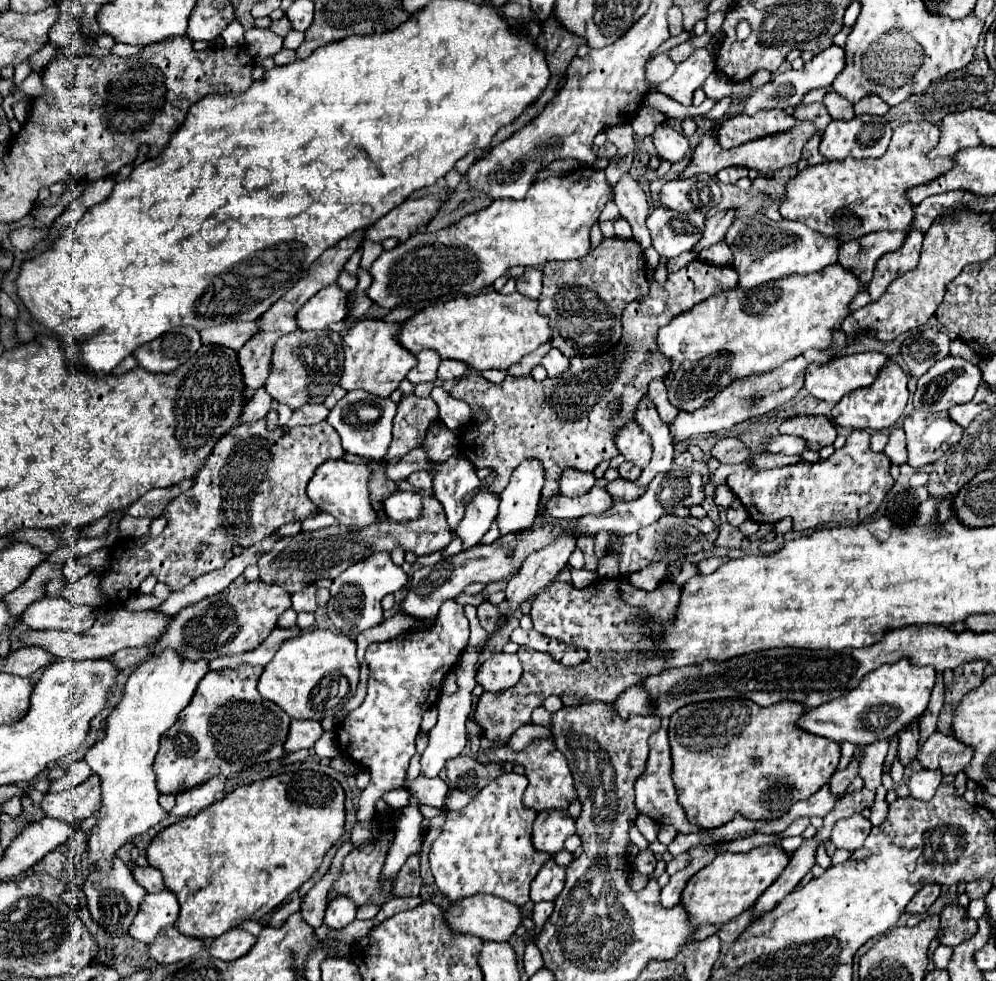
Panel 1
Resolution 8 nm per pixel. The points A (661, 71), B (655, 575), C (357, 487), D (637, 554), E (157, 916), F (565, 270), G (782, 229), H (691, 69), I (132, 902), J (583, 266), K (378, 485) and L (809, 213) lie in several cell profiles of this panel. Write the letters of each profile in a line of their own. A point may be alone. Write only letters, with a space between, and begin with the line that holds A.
A
B
C
D
E
F J
G
H
I
K
L

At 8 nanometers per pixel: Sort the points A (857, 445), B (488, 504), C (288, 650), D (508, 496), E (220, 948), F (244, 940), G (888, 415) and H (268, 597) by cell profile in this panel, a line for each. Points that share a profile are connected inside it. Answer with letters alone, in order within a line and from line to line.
A
B
C
D
E F
G
H

